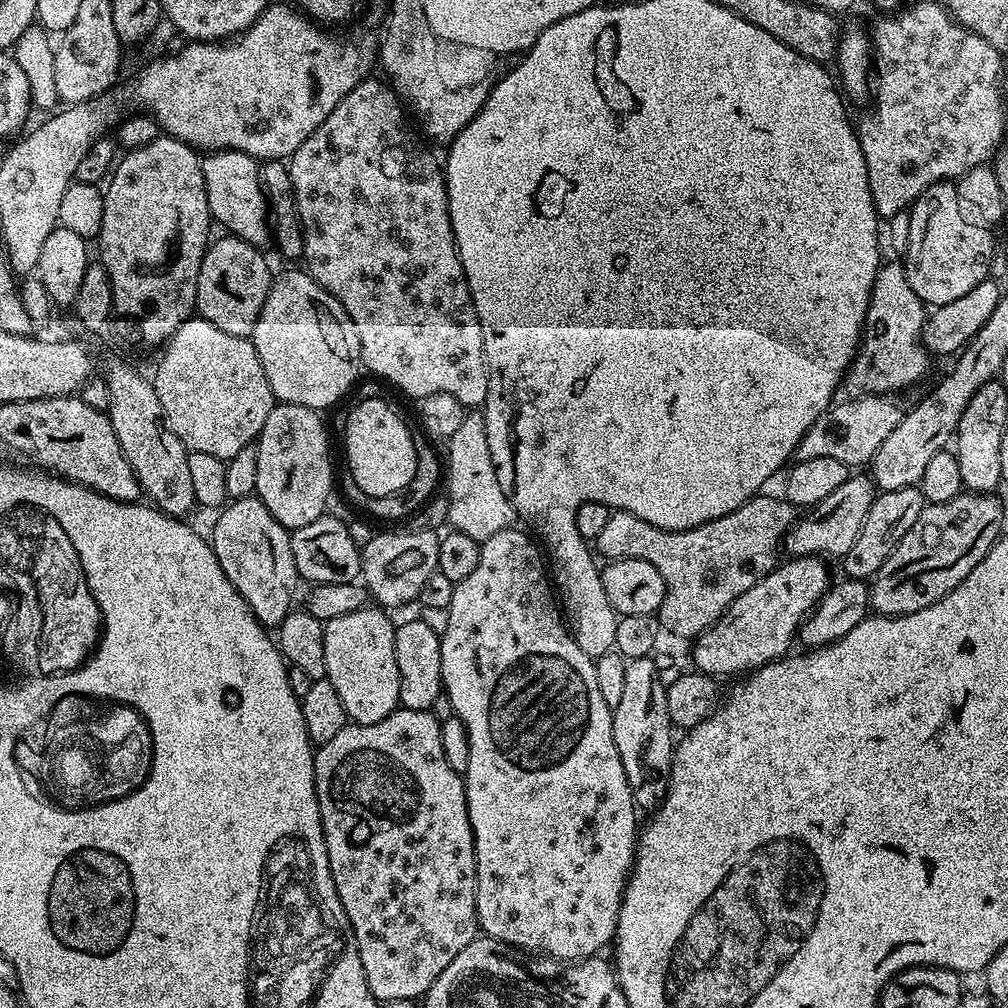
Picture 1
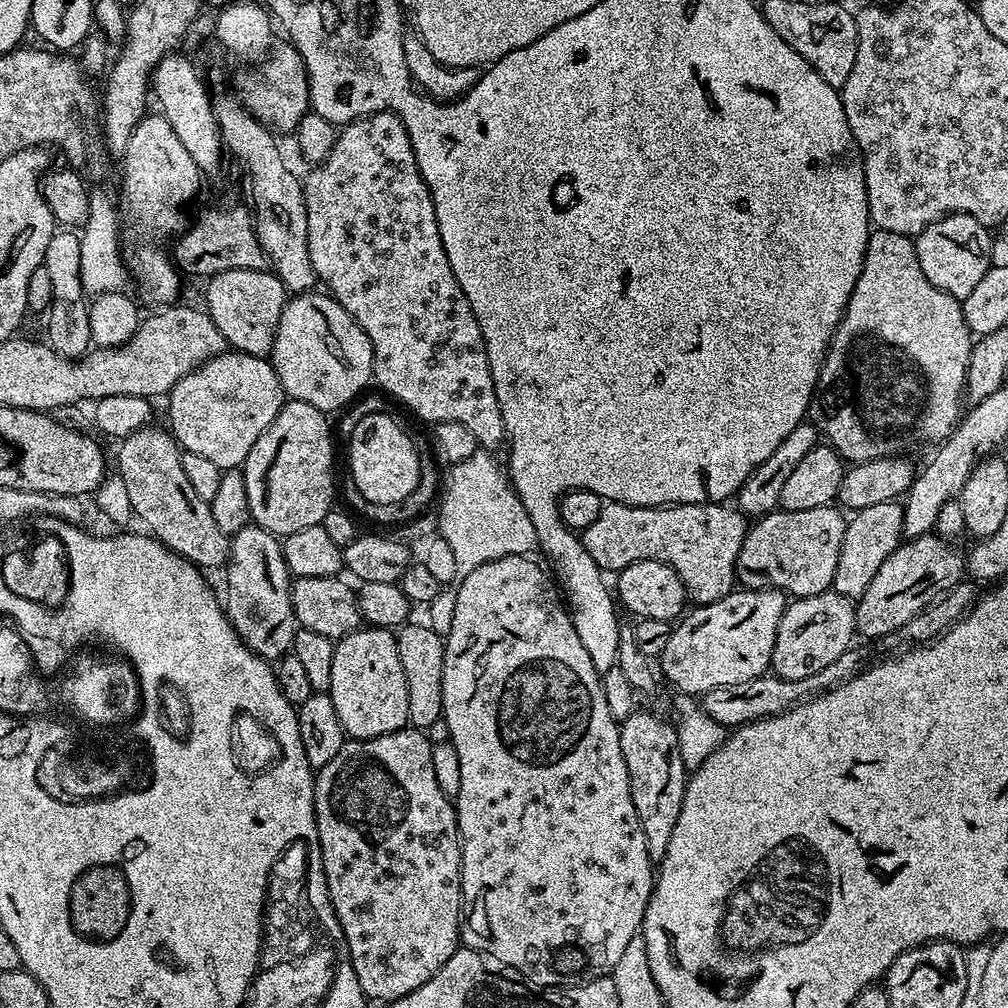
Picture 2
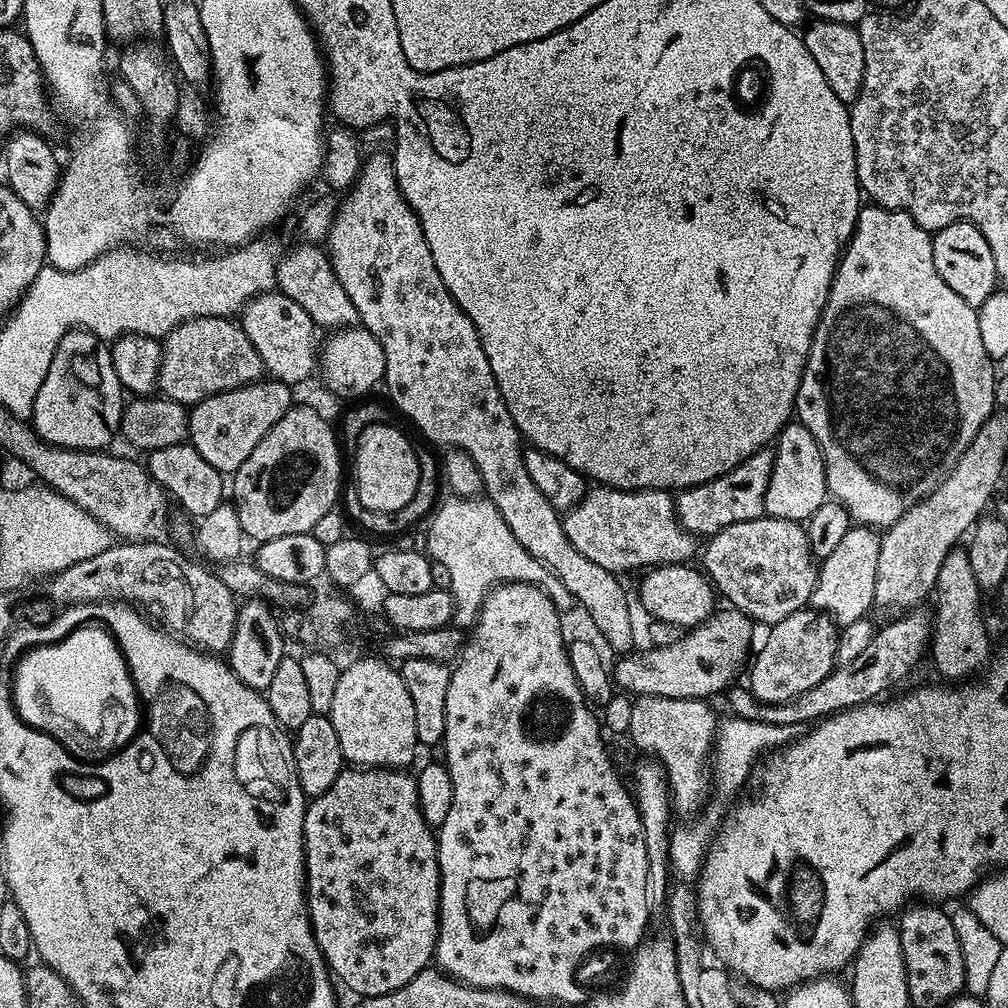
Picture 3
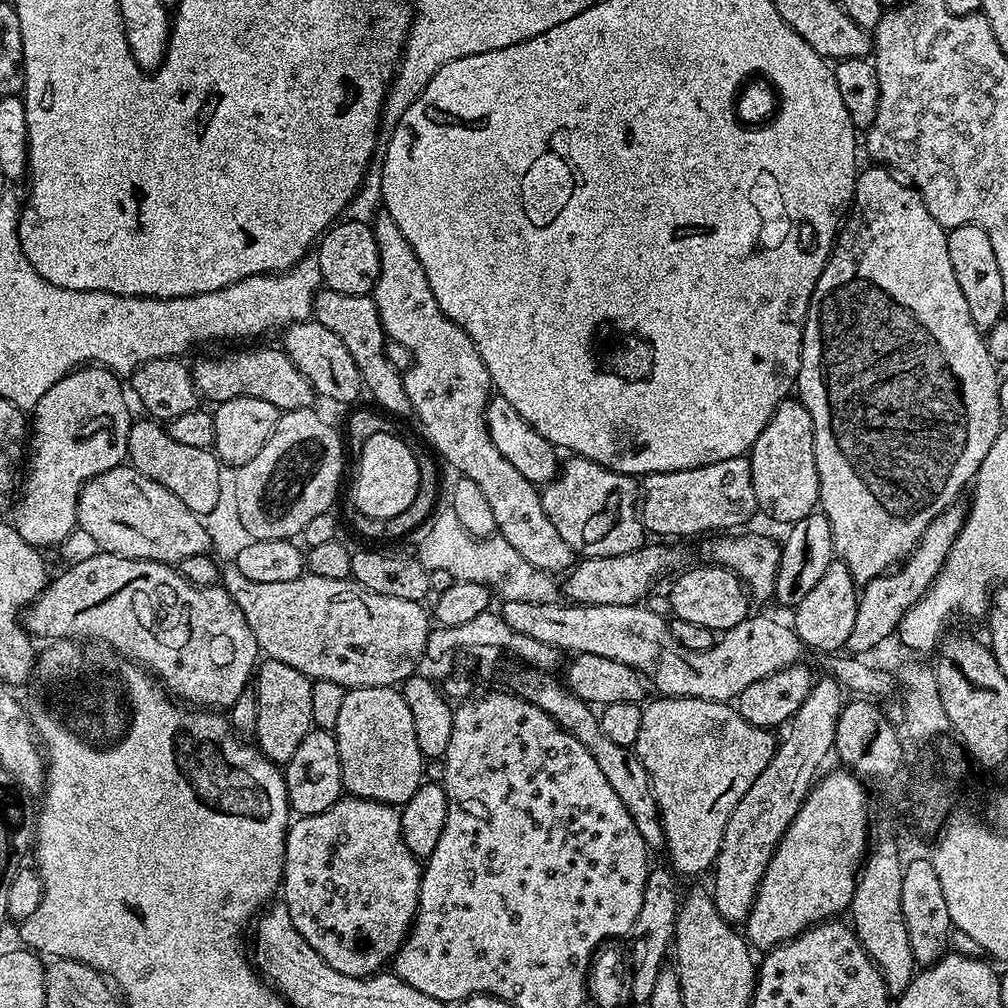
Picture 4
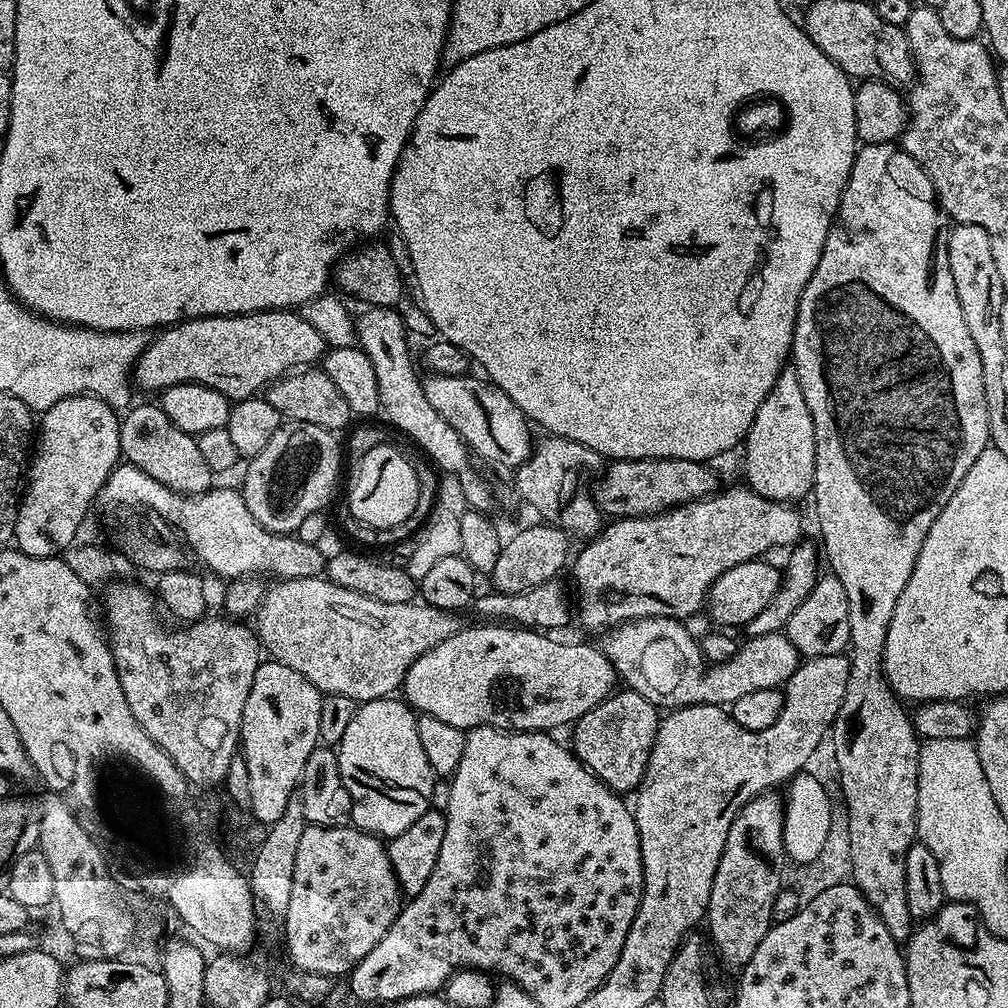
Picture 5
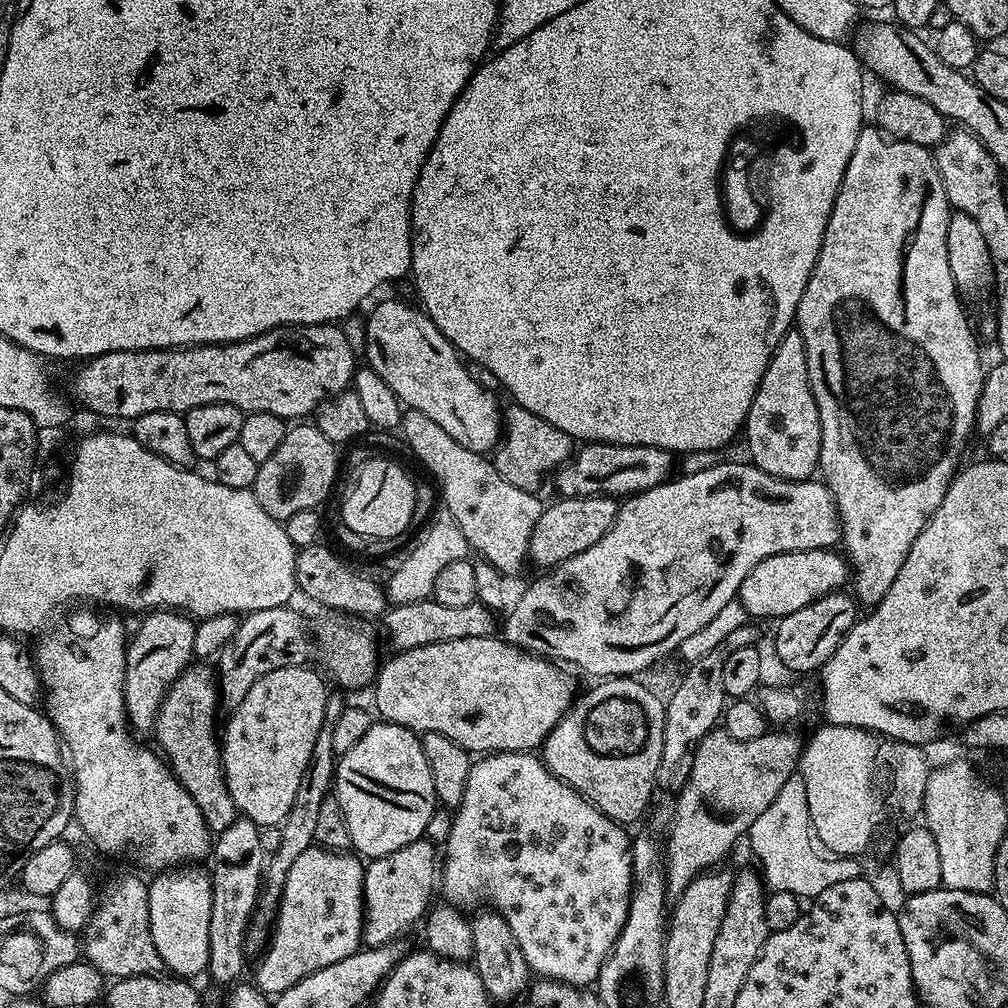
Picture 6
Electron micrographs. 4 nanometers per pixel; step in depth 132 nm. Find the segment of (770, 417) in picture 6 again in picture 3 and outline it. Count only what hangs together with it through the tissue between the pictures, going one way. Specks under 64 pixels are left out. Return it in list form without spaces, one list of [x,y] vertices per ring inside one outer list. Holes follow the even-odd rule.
[[[789,422],[784,425],[779,436],[774,441],[774,470],[770,474],[770,486],[766,486],[766,502],[764,515],[787,520],[807,522],[829,499],[828,483],[826,482],[826,466],[820,443],[799,422]]]

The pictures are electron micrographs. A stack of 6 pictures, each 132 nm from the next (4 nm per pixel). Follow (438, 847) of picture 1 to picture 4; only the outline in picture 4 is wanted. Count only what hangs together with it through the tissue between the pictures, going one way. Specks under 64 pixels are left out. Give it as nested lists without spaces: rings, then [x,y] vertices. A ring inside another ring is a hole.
[[[351,794],[334,802],[322,814],[313,816],[301,816],[291,821],[288,835],[284,838],[284,879],[282,881],[282,903],[290,910],[290,922],[294,922],[296,933],[303,938],[307,944],[314,946],[318,954],[334,970],[351,976],[369,977],[379,973],[385,967],[384,964],[395,957],[400,945],[408,936],[413,920],[416,919],[416,907],[420,901],[420,878],[422,875],[421,861],[406,846],[406,842],[400,833],[400,814],[393,805],[383,804],[377,800],[361,800],[358,796]]]

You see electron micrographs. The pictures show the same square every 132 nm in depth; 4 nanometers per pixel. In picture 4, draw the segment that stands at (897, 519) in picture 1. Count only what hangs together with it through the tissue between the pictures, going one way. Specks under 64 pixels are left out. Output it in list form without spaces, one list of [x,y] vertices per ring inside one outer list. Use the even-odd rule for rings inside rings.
[[[833,559],[832,564],[826,566],[826,574],[822,574],[822,579],[814,585],[814,590],[810,590],[810,594],[806,594],[806,598],[802,598],[802,602],[798,602],[791,613],[790,623],[801,645],[805,649],[813,648],[816,652],[839,653],[854,630],[860,595],[856,580],[843,560]]]

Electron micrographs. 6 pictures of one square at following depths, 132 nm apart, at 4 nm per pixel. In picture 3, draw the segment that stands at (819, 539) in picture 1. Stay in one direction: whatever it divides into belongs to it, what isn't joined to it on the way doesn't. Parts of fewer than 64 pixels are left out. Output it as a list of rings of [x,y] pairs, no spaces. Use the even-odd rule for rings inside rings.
[[[763,515],[750,522],[734,522],[734,526],[719,528],[715,534],[707,537],[705,544],[708,545],[702,548],[702,568],[713,588],[723,599],[724,596],[728,599],[725,601],[731,607],[745,612],[753,621],[760,623],[761,620],[765,626],[771,626],[782,622],[795,611],[809,607],[816,585],[818,561],[812,554],[808,529],[801,521]]]

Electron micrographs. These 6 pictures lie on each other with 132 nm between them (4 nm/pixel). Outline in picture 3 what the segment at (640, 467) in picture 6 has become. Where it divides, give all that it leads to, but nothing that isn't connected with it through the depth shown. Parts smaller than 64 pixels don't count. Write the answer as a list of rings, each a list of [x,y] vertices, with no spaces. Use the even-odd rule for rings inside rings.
[[[771,447],[759,448],[734,470],[714,478],[697,488],[685,488],[675,497],[676,515],[689,532],[700,538],[715,534],[719,528],[734,526],[734,522],[750,522],[764,515],[766,486],[770,486],[770,474],[774,470],[775,451]]]

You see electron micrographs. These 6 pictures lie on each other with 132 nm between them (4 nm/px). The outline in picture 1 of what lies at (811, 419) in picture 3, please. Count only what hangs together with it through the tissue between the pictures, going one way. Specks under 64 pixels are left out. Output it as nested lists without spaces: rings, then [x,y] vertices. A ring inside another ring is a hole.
[[[881,263],[866,310],[860,346],[846,373],[846,384],[853,388],[853,393],[900,394],[903,388],[918,383],[927,374],[930,353],[921,340],[925,319],[926,305],[910,290],[903,263]]]

